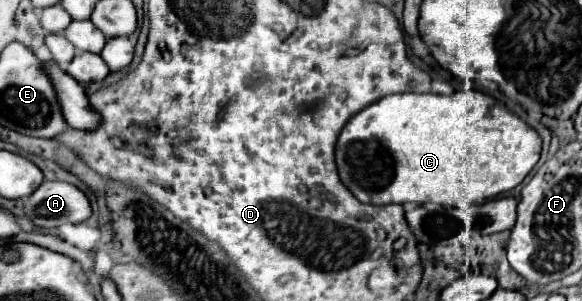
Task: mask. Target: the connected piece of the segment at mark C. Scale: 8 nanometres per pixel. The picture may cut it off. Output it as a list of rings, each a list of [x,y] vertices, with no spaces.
[[[466,90],[466,92],[454,92],[450,96],[406,92],[406,94],[384,96],[382,100],[370,104],[368,108],[360,110],[356,116],[350,118],[350,122],[344,126],[344,130],[342,130],[340,138],[338,138],[338,144],[336,144],[336,164],[338,164],[338,172],[340,172],[342,182],[364,204],[406,204],[406,202],[426,204],[426,202],[436,202],[436,204],[452,206],[454,200],[456,202],[470,202],[470,204],[474,204],[474,202],[480,202],[480,200],[496,198],[498,194],[512,190],[536,166],[536,162],[540,160],[540,152],[542,152],[542,138],[540,138],[540,134],[532,126],[528,126],[520,116],[516,116],[512,110],[508,110],[508,106],[504,102],[492,98],[492,96],[484,94],[484,92]]]

